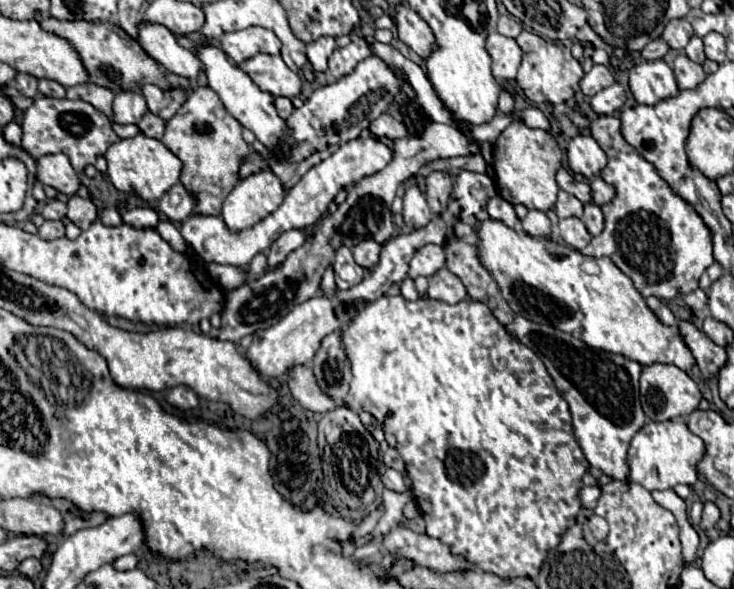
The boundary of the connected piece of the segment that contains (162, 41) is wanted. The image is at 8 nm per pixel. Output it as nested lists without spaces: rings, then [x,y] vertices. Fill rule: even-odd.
[[[139,22],[137,40],[139,44],[143,44],[143,50],[159,64],[163,64],[169,72],[187,76],[189,80],[197,78],[201,70],[197,56],[191,50],[181,48],[175,36],[165,26],[155,22]]]

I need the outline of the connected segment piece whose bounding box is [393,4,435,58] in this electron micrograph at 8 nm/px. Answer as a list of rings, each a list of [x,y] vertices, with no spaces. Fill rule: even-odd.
[[[399,4],[395,6],[395,26],[397,36],[405,42],[411,50],[415,50],[421,58],[427,58],[427,52],[435,48],[435,40],[431,36],[431,28],[427,28],[425,20],[411,8]]]

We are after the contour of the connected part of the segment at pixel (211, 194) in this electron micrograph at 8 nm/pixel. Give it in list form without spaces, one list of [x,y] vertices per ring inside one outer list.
[[[197,86],[177,114],[167,122],[161,142],[183,162],[181,184],[189,192],[195,192],[195,212],[219,216],[223,200],[237,184],[235,168],[239,168],[239,156],[247,156],[247,152],[251,152],[249,144],[241,136],[241,124],[223,108],[219,96],[215,96],[211,88]]]

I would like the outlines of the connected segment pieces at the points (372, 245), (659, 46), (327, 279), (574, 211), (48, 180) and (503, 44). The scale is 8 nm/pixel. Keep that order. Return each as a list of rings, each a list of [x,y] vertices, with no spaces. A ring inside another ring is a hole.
[[[363,240],[353,248],[353,258],[359,266],[369,270],[379,262],[379,252],[381,252],[381,244],[377,244],[375,240]]]
[[[657,38],[657,40],[651,40],[643,50],[641,50],[641,56],[645,58],[645,60],[659,60],[659,58],[663,58],[665,54],[667,54],[667,42],[665,40],[661,40],[661,38]]]
[[[327,266],[327,270],[325,270],[323,280],[321,280],[321,286],[323,286],[323,294],[327,294],[327,296],[331,296],[337,290],[335,280],[333,280],[333,268],[331,266]]]
[[[559,190],[557,202],[555,202],[555,214],[557,214],[559,218],[569,218],[569,216],[581,218],[581,214],[583,214],[583,204],[581,204],[575,196]]]
[[[49,154],[37,160],[37,180],[41,184],[53,186],[57,192],[73,196],[81,182],[65,154]]]
[[[497,32],[487,36],[487,52],[493,58],[491,70],[497,80],[513,80],[517,76],[517,68],[521,64],[521,48],[513,38]]]

